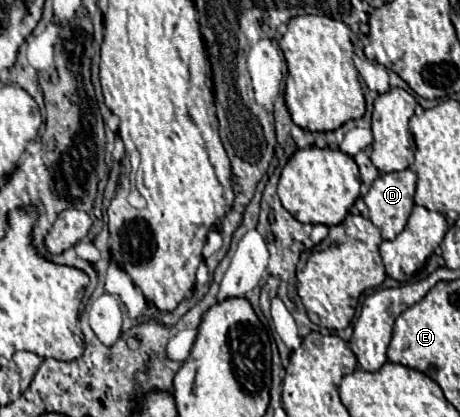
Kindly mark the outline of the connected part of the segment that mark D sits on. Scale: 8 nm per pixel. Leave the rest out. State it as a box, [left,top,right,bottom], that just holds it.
[364,168,416,240]

